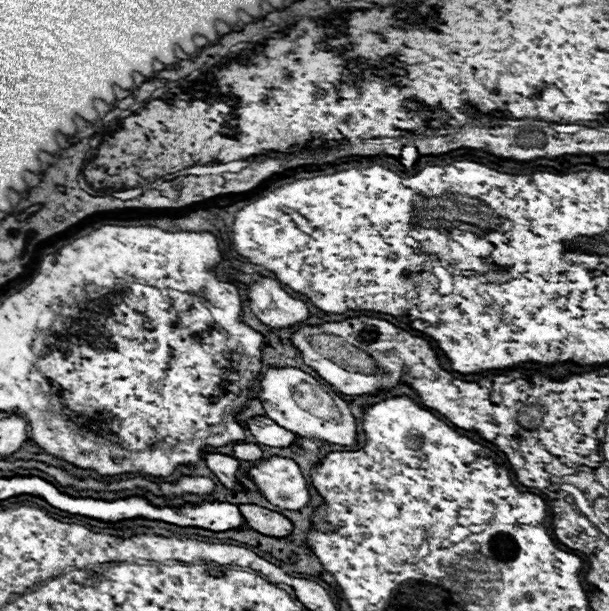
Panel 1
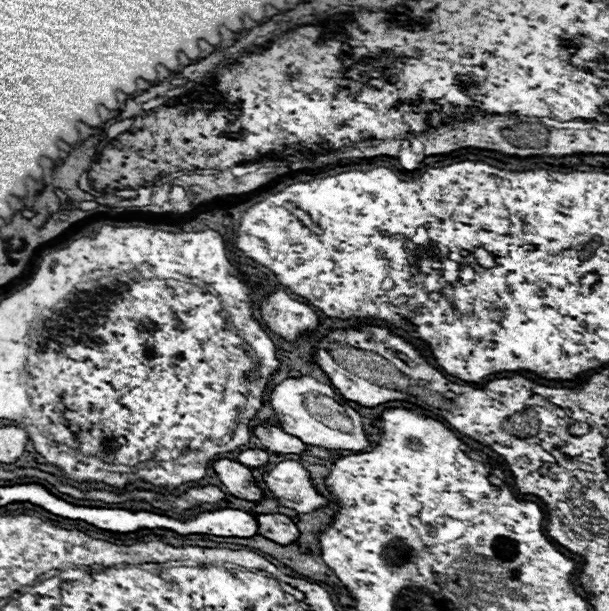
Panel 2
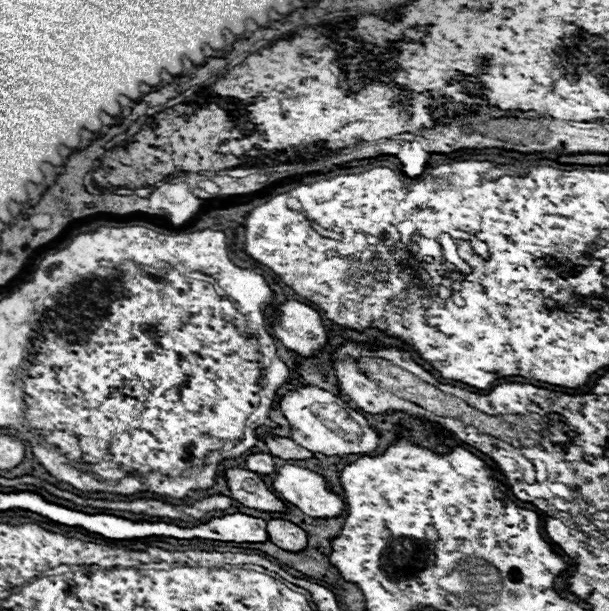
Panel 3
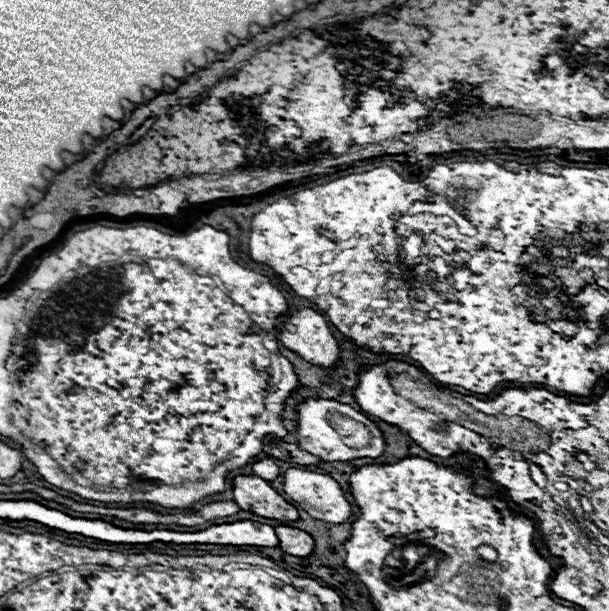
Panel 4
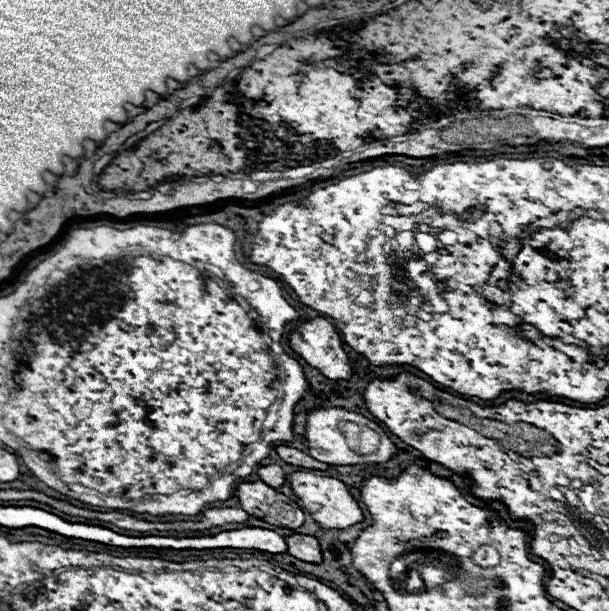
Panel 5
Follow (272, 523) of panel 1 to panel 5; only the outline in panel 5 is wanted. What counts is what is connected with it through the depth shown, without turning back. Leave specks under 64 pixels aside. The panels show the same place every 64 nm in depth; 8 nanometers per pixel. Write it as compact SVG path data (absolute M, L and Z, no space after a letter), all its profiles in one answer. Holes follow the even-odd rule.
M290 534L290 536L284 536L284 542L288 546L288 554L298 560L306 560L306 562L314 562L314 564L318 564L322 560L318 540L312 536Z

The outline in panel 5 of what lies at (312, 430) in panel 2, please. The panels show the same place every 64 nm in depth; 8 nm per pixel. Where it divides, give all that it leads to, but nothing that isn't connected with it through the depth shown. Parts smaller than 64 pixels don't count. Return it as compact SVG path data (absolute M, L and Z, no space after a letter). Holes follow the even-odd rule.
M312 408L308 412L308 418L306 418L306 434L304 436L306 436L306 442L308 442L308 450L306 452L312 458L316 458L320 462L326 462L326 464L338 464L338 466L352 466L352 464L364 464L364 462L384 464L384 462L388 462L396 454L396 446L388 440L388 436L382 432L382 428L376 422L364 418L358 412L346 410L346 408ZM338 420L358 422L358 424L364 424L364 426L376 430L380 434L380 446L378 446L378 450L374 454L358 454L358 452L350 450L348 444L346 444L346 440L344 440L344 436L342 436L342 432L338 430Z

